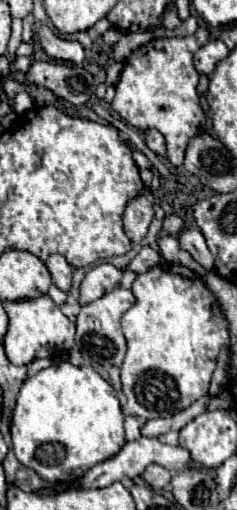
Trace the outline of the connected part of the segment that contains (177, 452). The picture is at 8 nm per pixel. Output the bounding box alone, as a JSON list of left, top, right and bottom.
[80,437,192,487]

